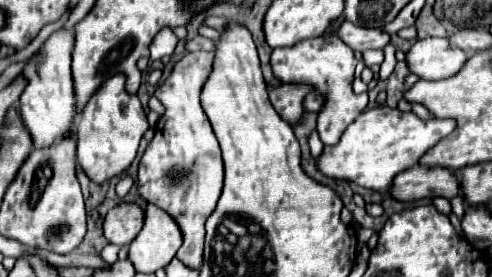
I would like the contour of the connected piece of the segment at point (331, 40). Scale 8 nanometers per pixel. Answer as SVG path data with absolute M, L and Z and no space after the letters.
M343 16L336 18L334 22L330 22L328 30L322 36L318 36L314 40L298 42L298 46L278 48L270 56L270 64L272 64L272 72L274 72L276 80L280 80L282 84L306 84L312 90L320 92L320 96L324 98L322 110L318 112L318 124L316 124L318 134L324 144L338 142L342 128L346 128L350 122L354 122L354 118L368 104L368 93L356 94L352 90L356 58L354 58L352 48L346 46L338 38L338 28L342 22L344 22Z

